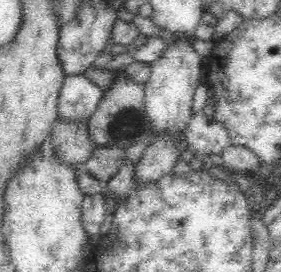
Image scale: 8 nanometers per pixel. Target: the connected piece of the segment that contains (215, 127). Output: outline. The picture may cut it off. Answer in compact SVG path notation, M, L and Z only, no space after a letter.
M203 111L193 113L186 122L184 138L188 148L205 154L219 154L231 145L226 128L219 121L207 118Z

